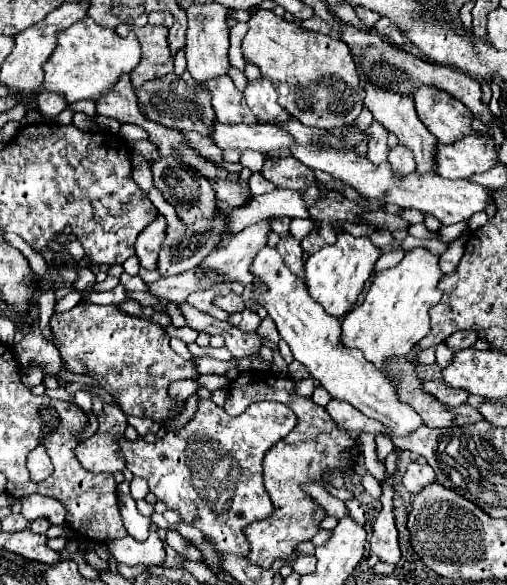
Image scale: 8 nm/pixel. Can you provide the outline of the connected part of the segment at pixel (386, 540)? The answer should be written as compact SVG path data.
M382 484L384 494L380 498L382 502L382 512L378 514L374 526L372 526L372 540L370 540L370 548L372 552L388 564L398 564L400 560L400 548L398 548L398 532L396 532L396 524L394 524L394 516L392 516L392 496L394 490L390 484Z

